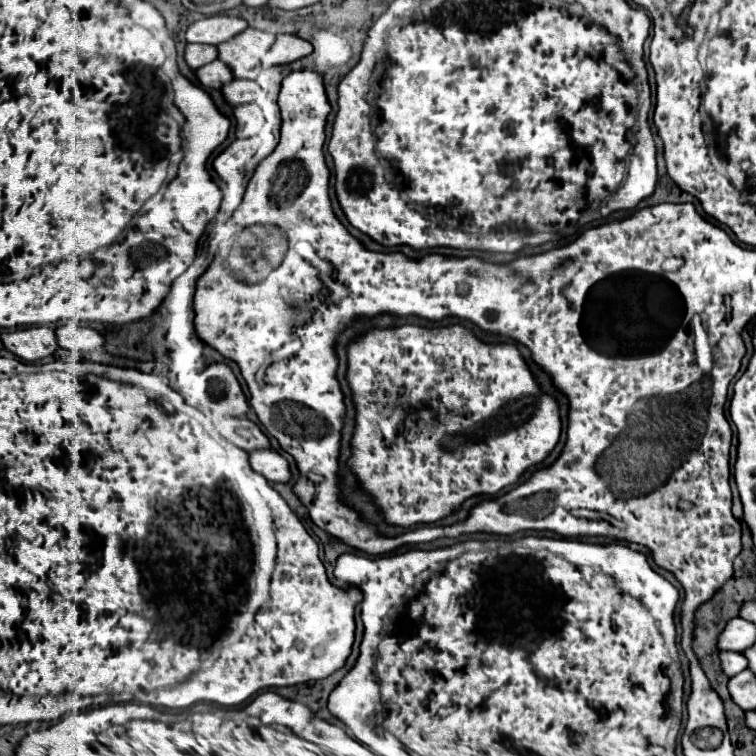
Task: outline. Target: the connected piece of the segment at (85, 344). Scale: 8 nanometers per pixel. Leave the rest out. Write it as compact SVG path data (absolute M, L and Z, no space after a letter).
M66 323L56 329L58 345L64 349L78 349L82 353L104 349L104 337L96 329L82 323Z

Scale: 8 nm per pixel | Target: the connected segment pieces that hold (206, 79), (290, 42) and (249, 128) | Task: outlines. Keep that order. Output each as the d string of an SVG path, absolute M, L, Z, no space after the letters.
M216 59L216 61L200 67L196 71L196 77L198 77L200 85L206 89L220 89L222 85L226 85L234 79L234 73L220 59Z
M282 33L276 37L274 45L270 47L270 51L262 57L264 65L282 65L282 63L292 63L296 59L306 57L312 51L310 41L298 37L298 35L290 35L290 33Z
M254 103L236 107L234 109L234 117L236 117L236 137L258 135L258 131L264 125L262 109L258 105L254 105Z

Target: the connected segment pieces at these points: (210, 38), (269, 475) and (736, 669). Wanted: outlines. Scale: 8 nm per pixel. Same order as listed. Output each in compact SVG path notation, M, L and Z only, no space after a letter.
M212 15L204 17L196 23L192 23L186 31L188 43L210 43L220 45L234 35L242 33L248 27L248 23L242 17L230 17L230 15Z
M252 451L250 465L254 471L262 473L270 483L288 483L292 479L290 463L278 451Z
M722 651L722 653L720 653L720 659L722 659L722 671L724 671L728 677L734 677L734 675L738 675L740 671L746 669L746 655L742 655L742 653Z

